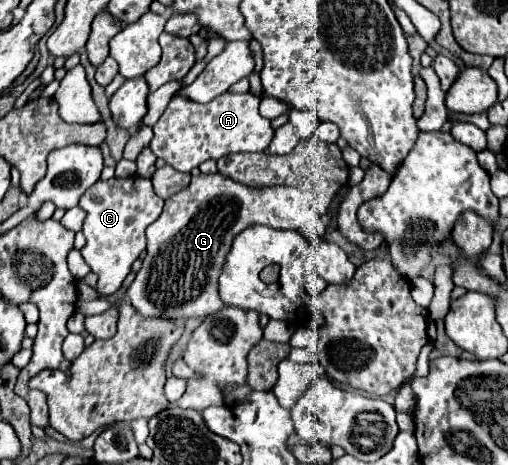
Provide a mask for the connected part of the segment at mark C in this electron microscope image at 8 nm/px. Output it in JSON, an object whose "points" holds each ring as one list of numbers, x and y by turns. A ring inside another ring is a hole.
{"points":[[144,176,130,178,110,178,94,182,80,198,80,208,86,210,86,220,82,232,86,236,86,246,80,250,86,264,92,272,98,274,98,292,108,296,114,294,126,274,130,272,132,262,146,248,144,230,160,216,164,200,156,196,152,188,152,180]]}

